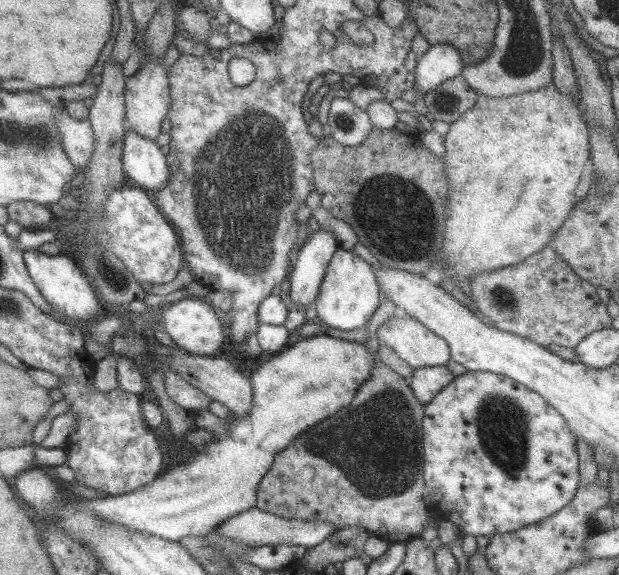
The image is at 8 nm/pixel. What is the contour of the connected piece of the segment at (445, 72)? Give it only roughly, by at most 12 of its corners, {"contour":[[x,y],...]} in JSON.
{"contour":[[431,44],[416,58],[414,85],[423,95],[460,75],[459,52]]}

